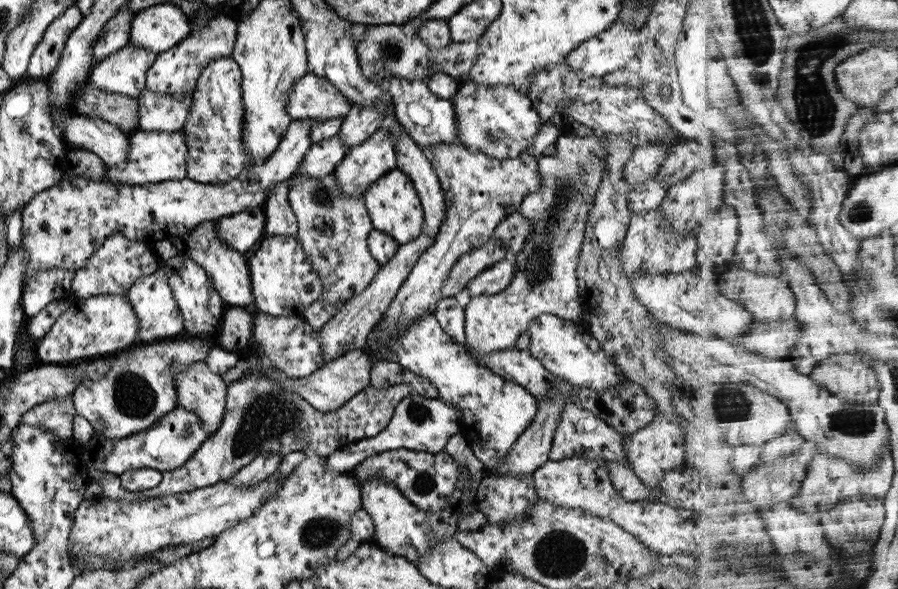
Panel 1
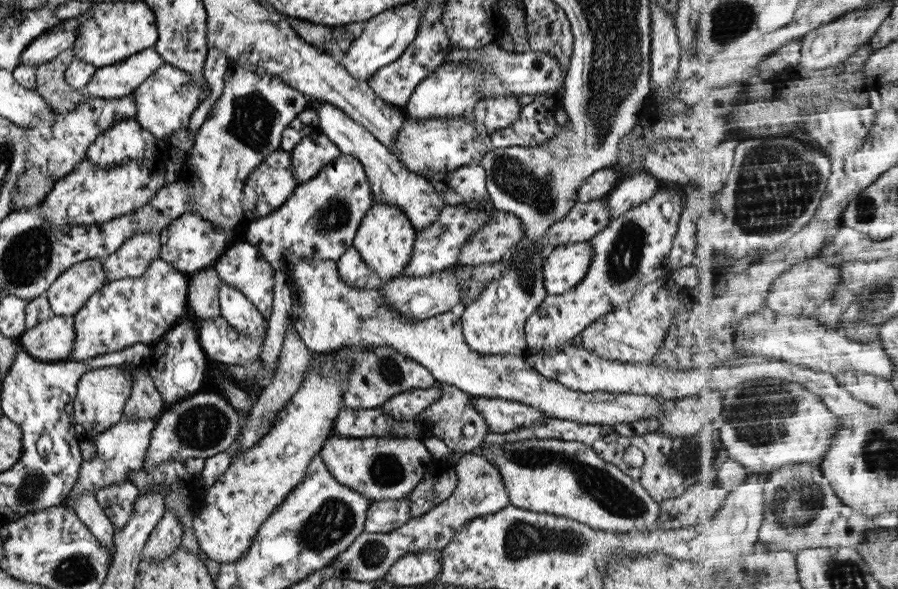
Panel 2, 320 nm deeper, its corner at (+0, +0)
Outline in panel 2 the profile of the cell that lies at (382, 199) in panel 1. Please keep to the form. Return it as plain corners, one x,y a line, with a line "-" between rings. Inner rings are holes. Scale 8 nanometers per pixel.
375,202
361,219
351,245
367,268
384,283
400,276
403,267
411,258
415,235
409,219
396,206

